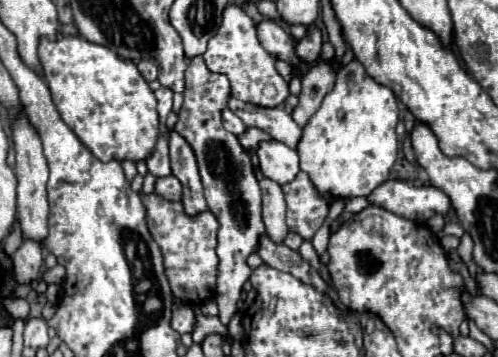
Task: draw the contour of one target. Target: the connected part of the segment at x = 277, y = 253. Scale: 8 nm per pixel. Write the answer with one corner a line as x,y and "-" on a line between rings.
263,236
261,246
259,246
259,256
271,268
289,272
295,278
299,278
301,282
311,284
319,292
325,292
327,290
327,284
323,282
323,278
319,276
319,272
315,268
311,268
311,264
307,260
303,260
299,252
287,248
285,244
275,244
273,240
269,240
269,238

